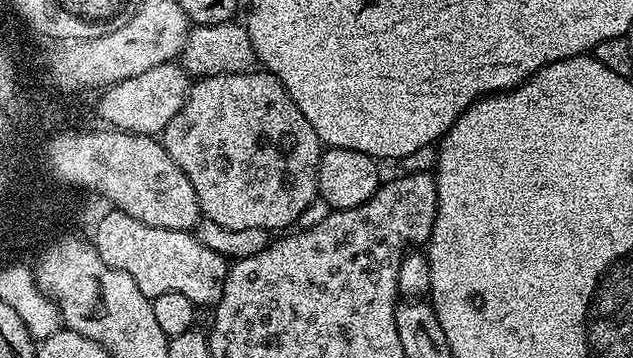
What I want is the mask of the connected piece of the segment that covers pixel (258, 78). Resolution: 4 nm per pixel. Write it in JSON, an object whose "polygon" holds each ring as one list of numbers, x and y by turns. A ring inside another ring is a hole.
{"polygon":[[263,69,211,75,205,79,197,78,191,84,188,100,182,105,182,109,178,109,178,113,174,113,172,120,164,126,162,142,170,157,181,167,182,172,190,179,190,184,196,190,203,218,218,221,218,225,226,225,226,229,258,229,262,227,265,231,272,233,275,232,275,227,289,226,288,228,291,228,296,225,291,225,291,223,298,222,303,217,304,210,312,202,317,202,316,178,322,154,322,144,318,133,314,133,314,125,310,125,310,121,306,121,306,117,302,117,302,109,298,109,298,105,294,105,288,90]]}

